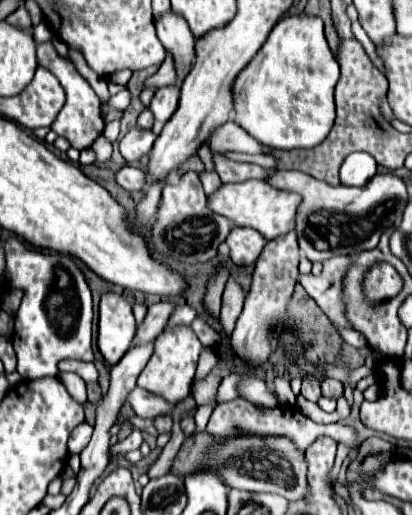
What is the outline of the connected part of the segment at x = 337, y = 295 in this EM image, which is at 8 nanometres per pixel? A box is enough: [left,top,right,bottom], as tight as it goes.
[301,258,351,328]

